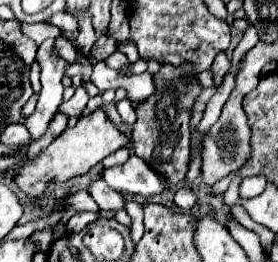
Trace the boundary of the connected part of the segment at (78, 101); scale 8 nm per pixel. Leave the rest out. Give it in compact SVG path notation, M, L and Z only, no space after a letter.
M81 84L69 100L61 102L59 112L65 112L65 116L77 116L79 118L81 112L83 112L83 108L85 108L85 104L87 104L87 100L89 100L87 88L85 88L85 84Z

